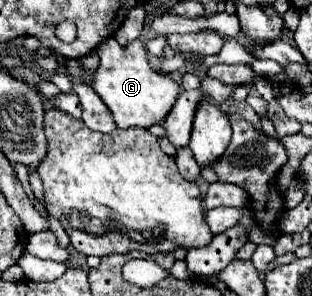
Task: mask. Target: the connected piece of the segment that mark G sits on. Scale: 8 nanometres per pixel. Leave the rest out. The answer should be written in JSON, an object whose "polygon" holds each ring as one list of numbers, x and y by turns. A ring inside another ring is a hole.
{"polygon":[[114,37,106,39,100,47,100,65,92,75,90,87,102,97,104,105,114,115,118,127,150,127,154,123,162,123,166,113,170,113,176,95,178,83,166,75,156,73,148,65,148,53,140,39,134,39,128,45,120,45]]}

